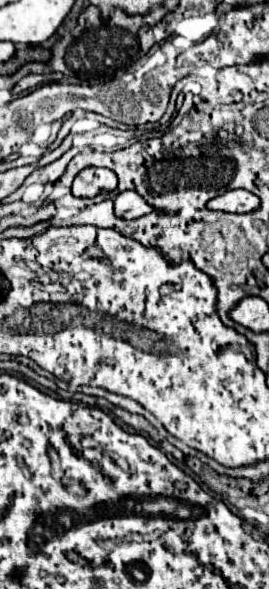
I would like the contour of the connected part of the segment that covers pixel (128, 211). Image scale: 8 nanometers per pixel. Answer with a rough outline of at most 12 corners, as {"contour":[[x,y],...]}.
{"contour":[[122,191],[114,211],[122,219],[148,215],[154,207],[136,191]]}

